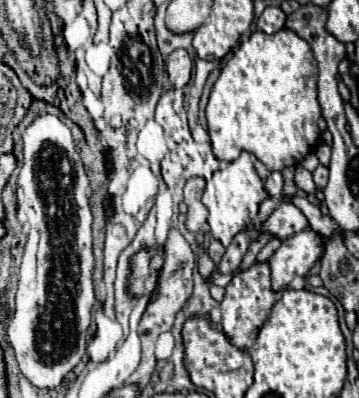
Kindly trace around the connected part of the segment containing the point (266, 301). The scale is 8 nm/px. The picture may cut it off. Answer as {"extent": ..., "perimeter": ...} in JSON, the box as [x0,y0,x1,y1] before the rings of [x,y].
{"extent":[220,261,282,349],"perimeter":[[[254,261],[252,267],[248,269],[238,269],[234,271],[232,281],[226,287],[226,295],[220,303],[222,309],[222,331],[230,337],[230,341],[240,347],[240,349],[250,349],[254,345],[254,339],[262,327],[262,323],[266,321],[272,305],[282,297],[282,291],[274,291],[272,289],[272,281],[270,281],[270,265],[268,261],[258,263]]]}

